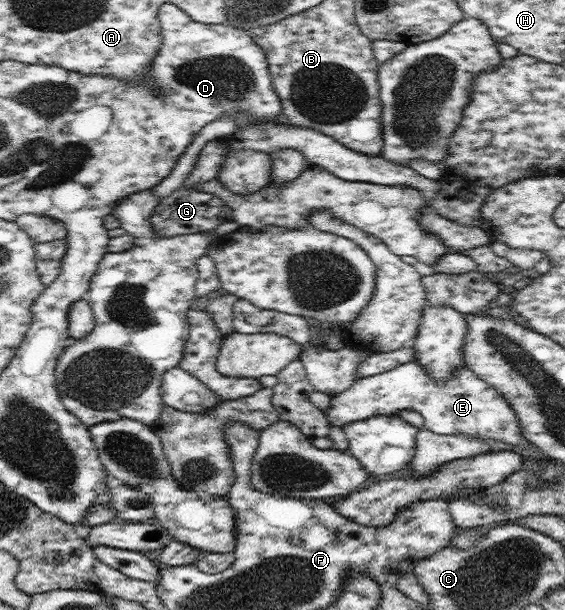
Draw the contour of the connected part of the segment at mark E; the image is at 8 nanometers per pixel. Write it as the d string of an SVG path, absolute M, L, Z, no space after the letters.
M417 361L402 364L385 373L358 378L345 391L332 396L326 411L331 426L341 426L359 421L377 414L392 416L402 409L412 409L424 419L424 428L438 435L471 435L479 439L491 439L513 445L513 449L522 455L524 466L540 472L543 456L538 458L521 434L521 425L514 409L507 400L474 371L463 367L452 373L444 382L438 382L427 373Z

